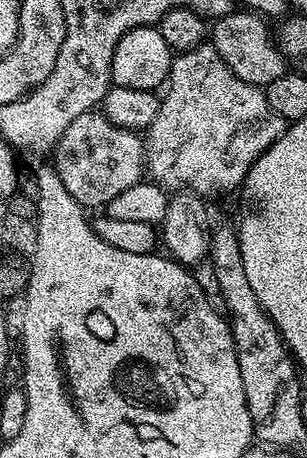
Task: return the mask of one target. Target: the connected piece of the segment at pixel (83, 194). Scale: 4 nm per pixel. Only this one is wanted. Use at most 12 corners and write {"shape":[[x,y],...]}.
{"shape":[[83,113],[54,153],[78,204],[145,176],[144,137]]}

